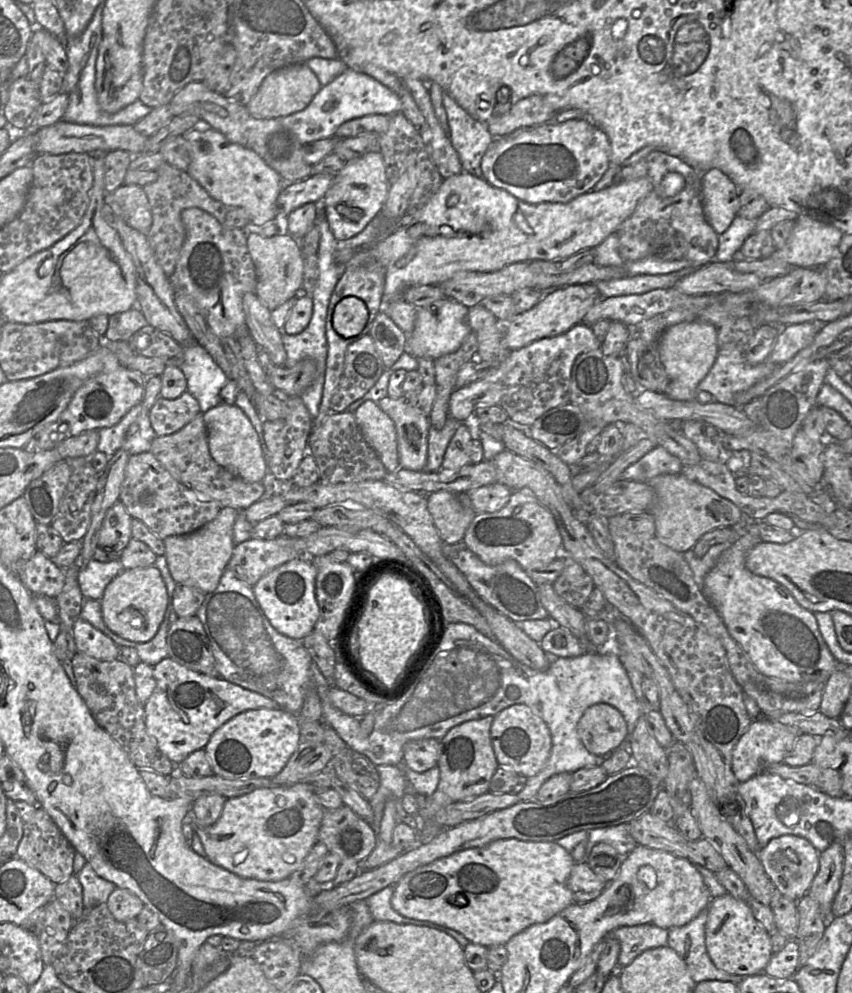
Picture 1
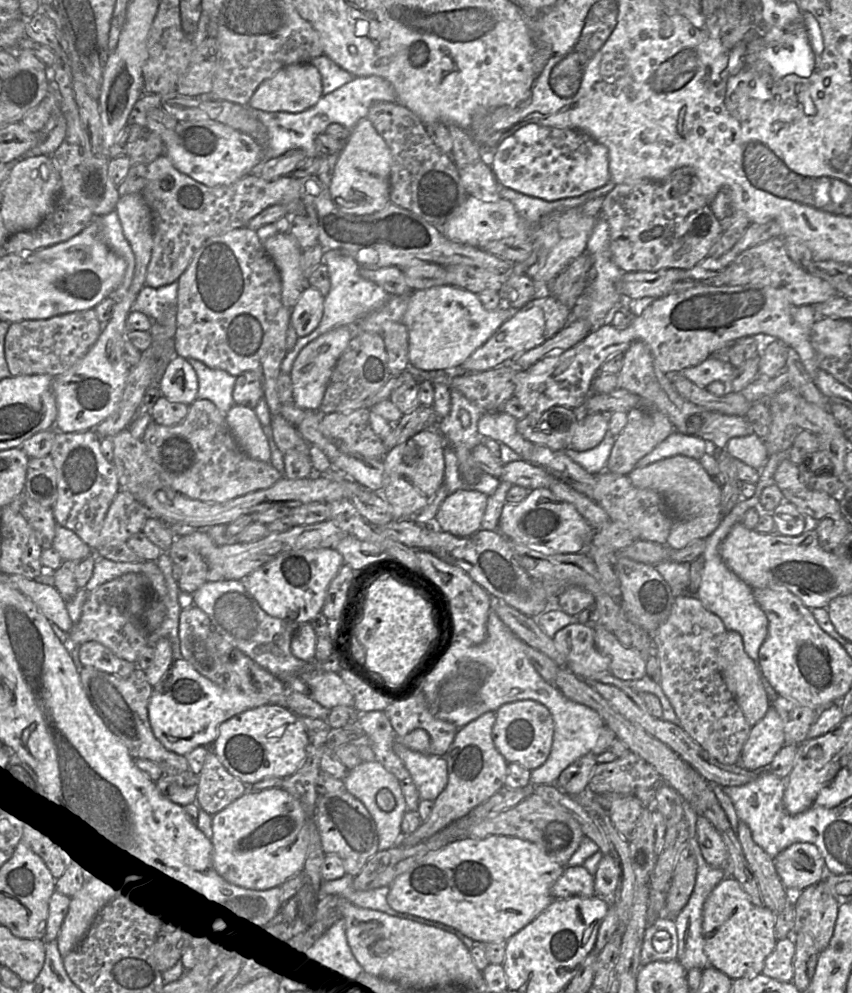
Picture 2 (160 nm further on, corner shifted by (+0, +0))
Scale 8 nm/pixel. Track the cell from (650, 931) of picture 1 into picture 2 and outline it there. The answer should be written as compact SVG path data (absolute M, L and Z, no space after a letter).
M660 917L647 925L644 933L640 963L677 959L678 938L674 919Z

